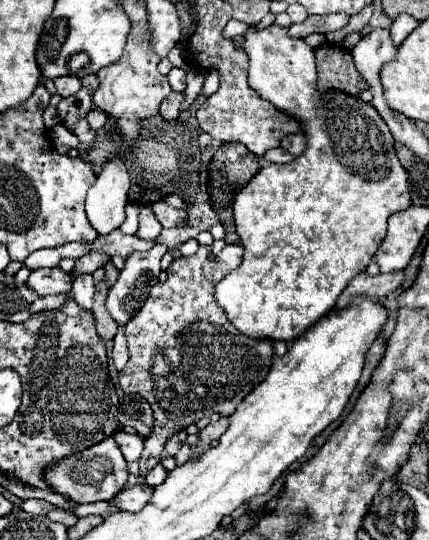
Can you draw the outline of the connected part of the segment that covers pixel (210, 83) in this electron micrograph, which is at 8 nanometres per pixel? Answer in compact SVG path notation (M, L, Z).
M209 71L209 75L205 77L201 95L211 95L211 93L215 93L215 91L217 91L217 85L219 85L219 73L217 73L217 71Z

